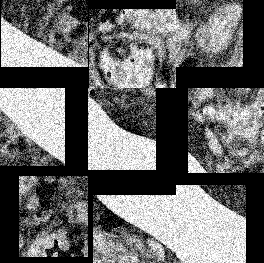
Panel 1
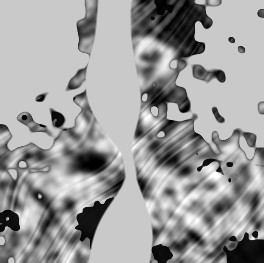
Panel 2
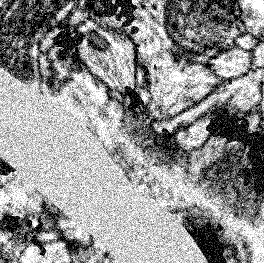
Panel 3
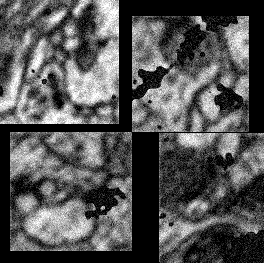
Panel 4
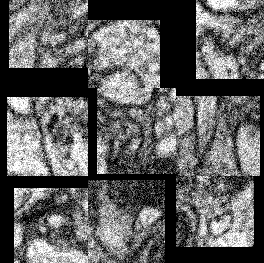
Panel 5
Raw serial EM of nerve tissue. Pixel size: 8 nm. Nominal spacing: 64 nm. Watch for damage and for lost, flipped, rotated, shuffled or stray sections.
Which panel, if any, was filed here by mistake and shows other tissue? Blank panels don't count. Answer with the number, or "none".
2

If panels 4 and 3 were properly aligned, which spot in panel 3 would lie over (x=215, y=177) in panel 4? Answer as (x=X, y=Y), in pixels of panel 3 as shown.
(x=177, y=160)

